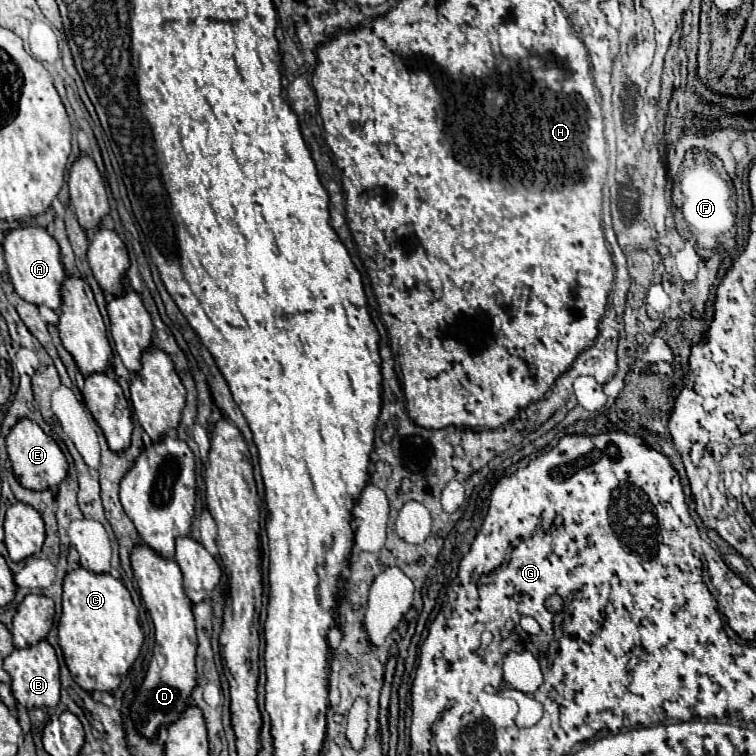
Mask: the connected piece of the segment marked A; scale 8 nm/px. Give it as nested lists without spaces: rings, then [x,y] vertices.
[[[21,227],[5,235],[3,251],[5,251],[5,263],[11,275],[11,283],[17,295],[33,305],[45,305],[53,311],[59,311],[61,283],[65,281],[65,269],[61,263],[61,251],[57,241],[41,227]]]

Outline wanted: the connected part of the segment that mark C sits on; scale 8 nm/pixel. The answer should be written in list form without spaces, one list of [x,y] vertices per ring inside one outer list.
[[[85,567],[69,571],[63,579],[63,615],[59,619],[59,645],[65,655],[65,663],[85,691],[107,691],[111,693],[121,683],[119,673],[129,673],[133,661],[139,657],[143,645],[143,631],[139,627],[139,611],[131,601],[127,587],[109,573],[93,573]]]

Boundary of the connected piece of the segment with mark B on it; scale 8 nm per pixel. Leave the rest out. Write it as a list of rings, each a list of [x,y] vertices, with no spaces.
[[[39,641],[37,645],[29,647],[29,649],[15,649],[5,659],[5,671],[11,675],[13,695],[23,707],[47,709],[47,707],[55,707],[59,703],[59,693],[61,693],[59,661],[57,661],[55,649],[47,641]]]

